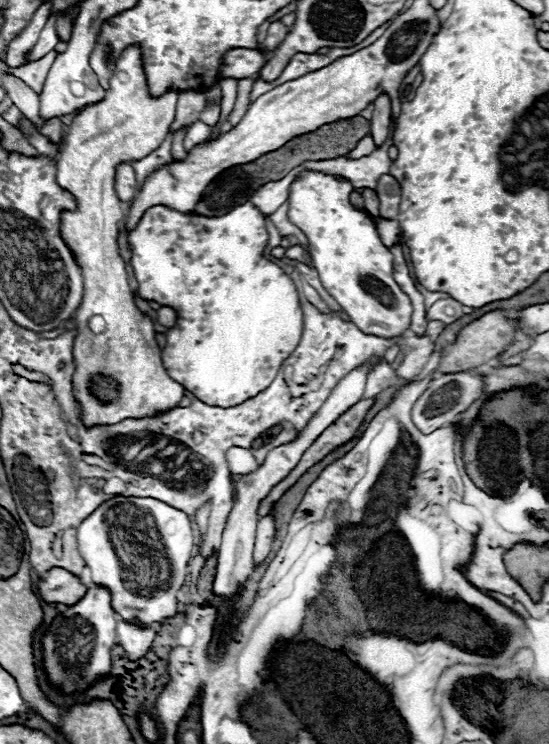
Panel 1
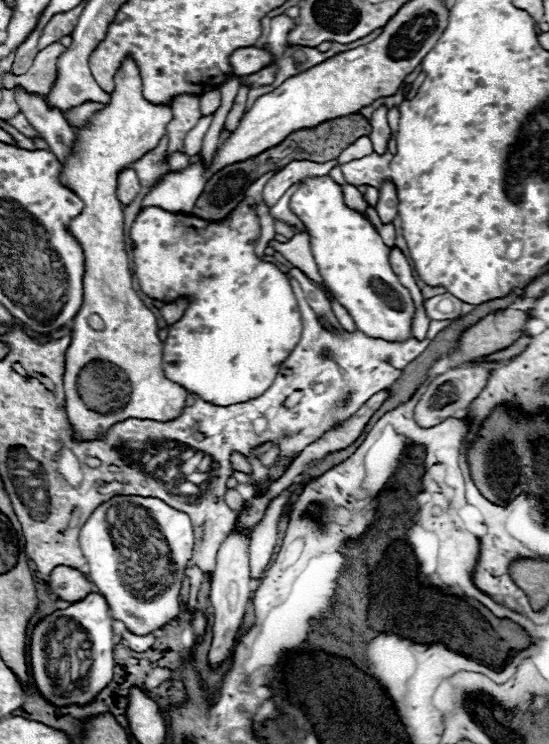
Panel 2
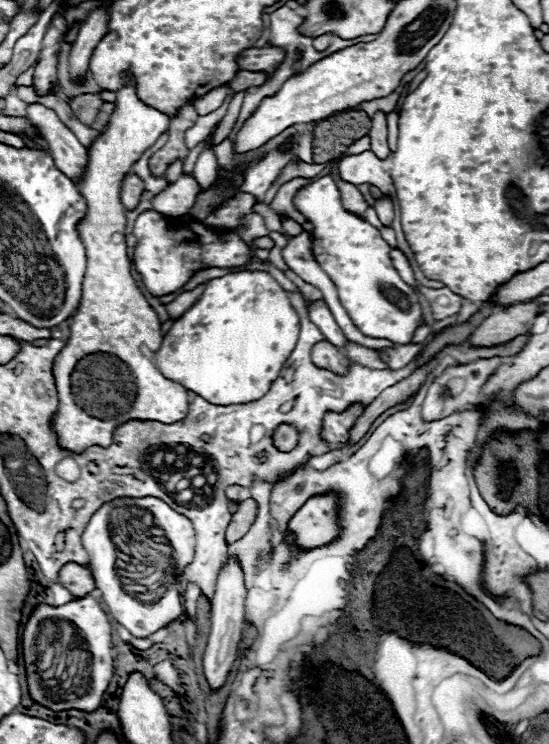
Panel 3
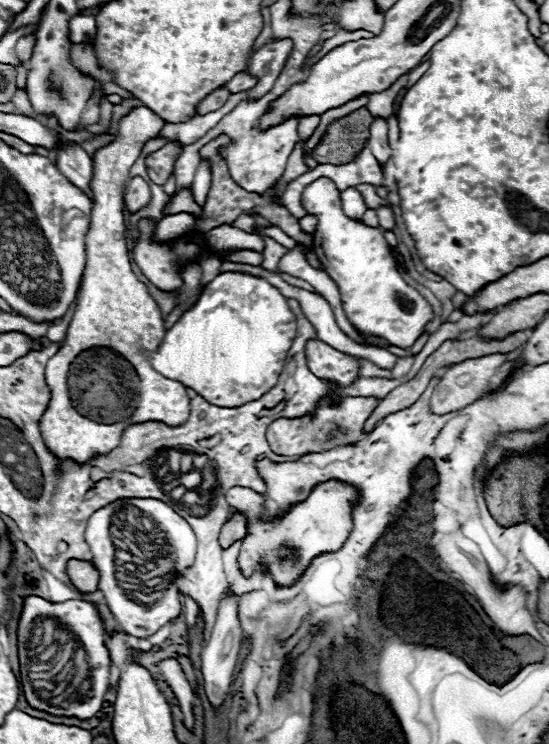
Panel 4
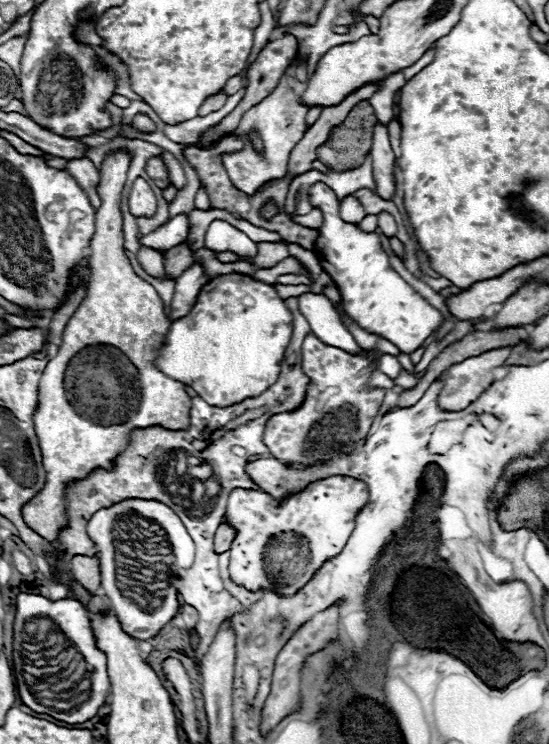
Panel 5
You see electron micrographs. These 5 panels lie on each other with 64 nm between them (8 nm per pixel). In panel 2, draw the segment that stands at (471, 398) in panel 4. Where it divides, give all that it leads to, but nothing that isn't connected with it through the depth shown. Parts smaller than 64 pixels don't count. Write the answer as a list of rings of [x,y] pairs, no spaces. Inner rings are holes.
[[[466,366],[466,368],[452,368],[442,376],[436,376],[428,390],[422,394],[422,398],[416,404],[414,410],[414,420],[418,426],[422,428],[432,428],[436,424],[440,424],[442,420],[454,416],[458,410],[466,410],[470,406],[470,402],[474,398],[478,398],[478,394],[484,390],[486,380],[488,380],[490,372],[482,366]]]

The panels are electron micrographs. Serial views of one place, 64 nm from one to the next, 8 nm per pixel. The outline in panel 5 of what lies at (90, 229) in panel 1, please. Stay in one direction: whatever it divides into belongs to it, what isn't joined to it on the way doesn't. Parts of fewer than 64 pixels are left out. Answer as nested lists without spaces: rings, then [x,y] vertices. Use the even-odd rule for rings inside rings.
[[[136,114],[128,126],[130,126],[134,132],[142,132],[142,134],[156,130],[156,124],[154,124],[146,114]],[[124,150],[110,152],[102,160],[100,182],[96,188],[102,206],[96,210],[94,234],[90,238],[90,258],[88,258],[90,276],[88,276],[86,296],[78,304],[74,316],[70,318],[64,330],[58,354],[46,364],[46,370],[42,372],[40,378],[40,400],[38,400],[38,410],[34,414],[34,426],[44,456],[42,464],[46,470],[46,488],[30,504],[24,506],[22,516],[24,522],[30,528],[36,528],[36,532],[40,532],[40,536],[44,536],[48,542],[56,540],[58,530],[66,524],[62,500],[66,484],[70,480],[80,480],[94,468],[110,468],[110,460],[114,460],[124,450],[126,436],[134,428],[146,428],[152,424],[160,424],[162,428],[188,428],[190,424],[190,396],[184,390],[186,386],[178,380],[164,376],[158,368],[154,368],[154,358],[170,328],[164,304],[156,294],[156,290],[134,274],[124,250],[120,200],[130,160],[132,158]]]

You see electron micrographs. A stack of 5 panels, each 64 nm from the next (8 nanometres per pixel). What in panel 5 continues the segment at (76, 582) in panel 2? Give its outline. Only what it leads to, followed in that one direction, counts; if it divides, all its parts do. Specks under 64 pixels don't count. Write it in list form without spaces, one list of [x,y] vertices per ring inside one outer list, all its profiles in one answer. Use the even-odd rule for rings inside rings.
[[[74,556],[70,560],[70,572],[72,572],[72,578],[88,592],[96,592],[100,588],[100,566],[96,558]]]

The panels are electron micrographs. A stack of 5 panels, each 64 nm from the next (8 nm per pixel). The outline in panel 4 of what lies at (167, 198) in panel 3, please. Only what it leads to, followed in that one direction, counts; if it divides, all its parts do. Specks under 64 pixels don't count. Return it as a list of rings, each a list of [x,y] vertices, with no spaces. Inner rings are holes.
[[[182,188],[176,194],[172,194],[168,198],[166,208],[162,210],[166,216],[170,214],[178,214],[178,212],[188,212],[188,214],[200,214],[200,206],[194,202],[194,192],[192,188]]]

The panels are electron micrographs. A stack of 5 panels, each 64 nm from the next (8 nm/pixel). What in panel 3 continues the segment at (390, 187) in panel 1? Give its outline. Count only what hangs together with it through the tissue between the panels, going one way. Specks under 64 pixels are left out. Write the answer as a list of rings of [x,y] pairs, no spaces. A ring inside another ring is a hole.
[[[382,196],[376,200],[374,204],[374,210],[378,212],[378,218],[384,226],[390,226],[392,224],[392,218],[394,218],[394,204],[392,204],[392,198],[390,196]]]

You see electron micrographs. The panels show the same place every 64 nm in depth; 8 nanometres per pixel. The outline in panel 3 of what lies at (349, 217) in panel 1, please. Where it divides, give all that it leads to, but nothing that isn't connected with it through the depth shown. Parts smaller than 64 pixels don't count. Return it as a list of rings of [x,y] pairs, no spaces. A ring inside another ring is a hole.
[[[322,176],[322,178],[310,182],[308,186],[300,188],[294,196],[294,206],[304,214],[304,218],[308,222],[312,222],[314,258],[320,264],[320,268],[330,276],[330,280],[334,282],[334,286],[338,290],[338,298],[342,302],[342,306],[346,308],[348,316],[352,318],[352,322],[356,324],[356,328],[364,336],[370,336],[370,338],[384,338],[394,344],[412,342],[412,336],[414,336],[418,324],[422,322],[420,300],[418,300],[418,294],[414,294],[414,290],[408,284],[404,284],[402,278],[398,276],[398,272],[394,270],[392,260],[388,256],[390,246],[382,240],[380,232],[372,224],[362,220],[360,216],[344,210],[342,200],[340,200],[340,190],[330,176]]]

